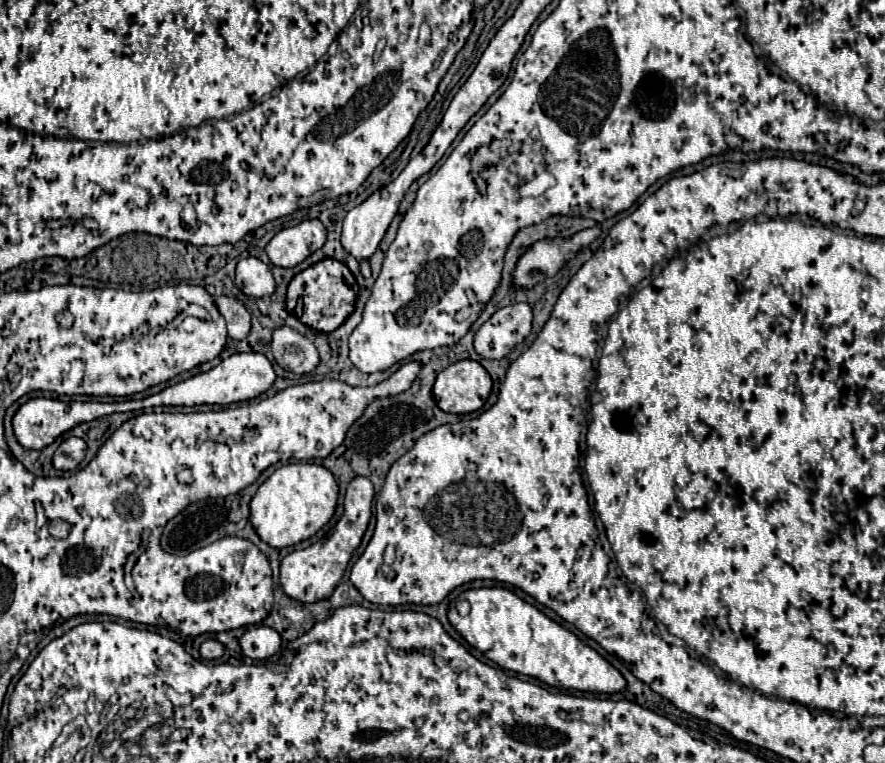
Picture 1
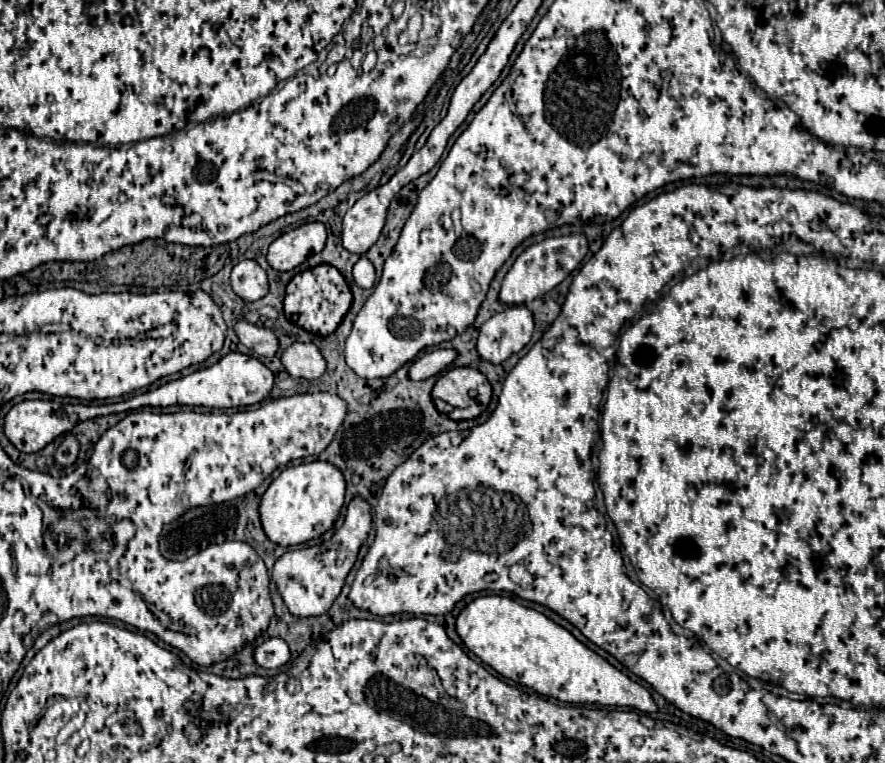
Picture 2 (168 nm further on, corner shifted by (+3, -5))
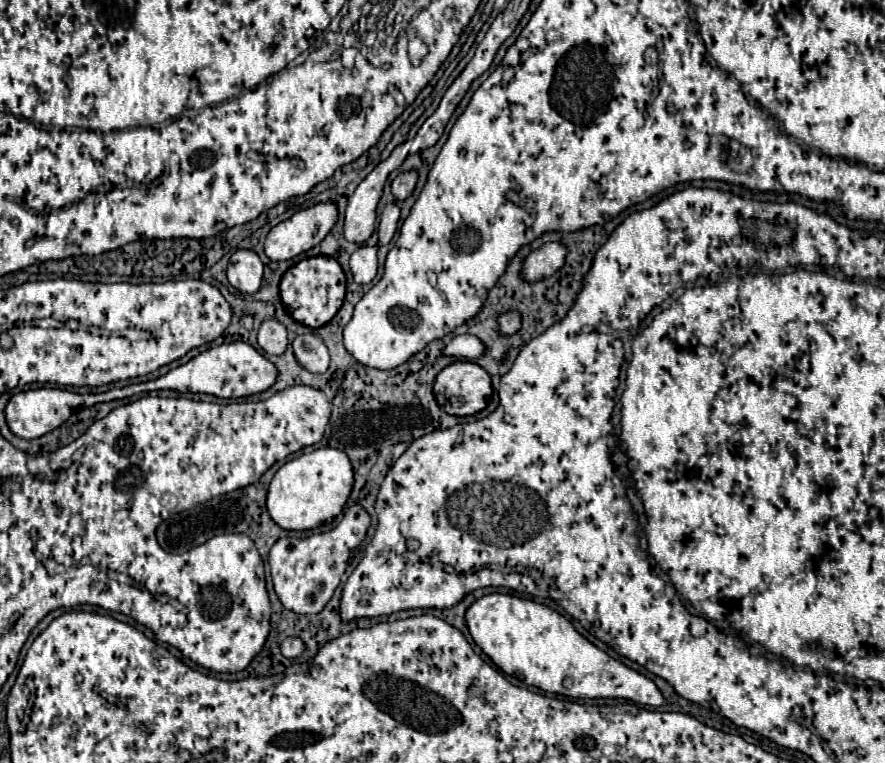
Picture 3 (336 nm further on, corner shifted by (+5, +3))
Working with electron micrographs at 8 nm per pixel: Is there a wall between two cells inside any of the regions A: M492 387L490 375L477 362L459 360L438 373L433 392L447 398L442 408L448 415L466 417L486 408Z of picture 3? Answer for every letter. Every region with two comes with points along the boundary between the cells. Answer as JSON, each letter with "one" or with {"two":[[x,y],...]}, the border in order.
{"A":"one"}

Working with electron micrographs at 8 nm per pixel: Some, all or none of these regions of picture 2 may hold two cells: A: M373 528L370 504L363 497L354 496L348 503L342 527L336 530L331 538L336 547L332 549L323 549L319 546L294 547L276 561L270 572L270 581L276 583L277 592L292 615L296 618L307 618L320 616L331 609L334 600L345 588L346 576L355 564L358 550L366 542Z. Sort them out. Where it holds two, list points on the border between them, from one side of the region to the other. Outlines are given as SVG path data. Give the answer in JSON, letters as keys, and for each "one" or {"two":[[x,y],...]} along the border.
{"A":"one"}

